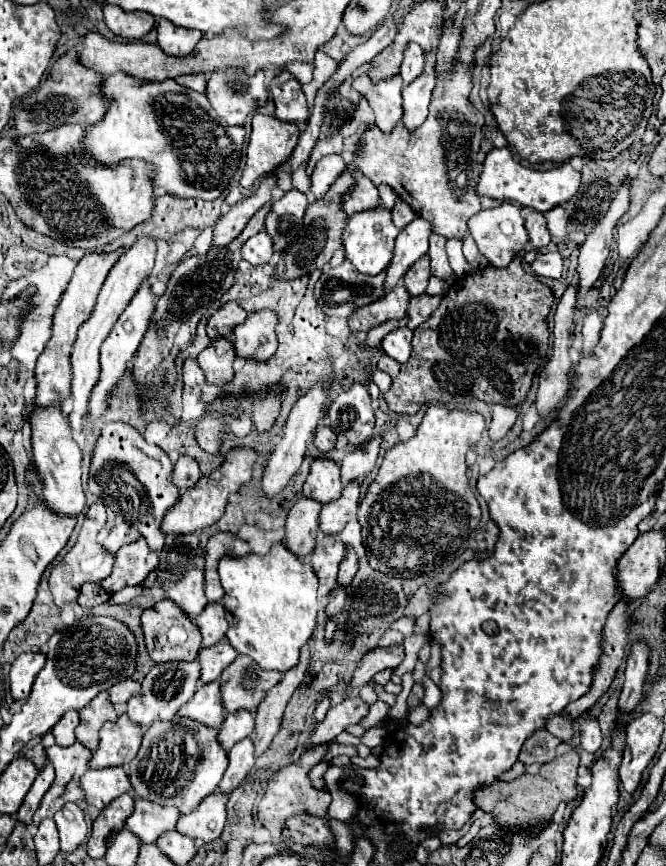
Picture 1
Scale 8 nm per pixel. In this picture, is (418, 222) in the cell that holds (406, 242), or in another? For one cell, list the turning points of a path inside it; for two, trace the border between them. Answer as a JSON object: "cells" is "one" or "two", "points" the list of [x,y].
{"cells":"one","points":[[409,240]]}

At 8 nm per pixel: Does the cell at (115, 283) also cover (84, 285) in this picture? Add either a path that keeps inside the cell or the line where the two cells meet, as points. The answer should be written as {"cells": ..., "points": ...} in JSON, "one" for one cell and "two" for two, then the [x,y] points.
{"cells":"two","points":[[71,364],[73,345],[76,341],[78,330],[92,315],[96,298],[102,289],[102,284],[106,281],[107,275],[125,252],[125,249]]}

